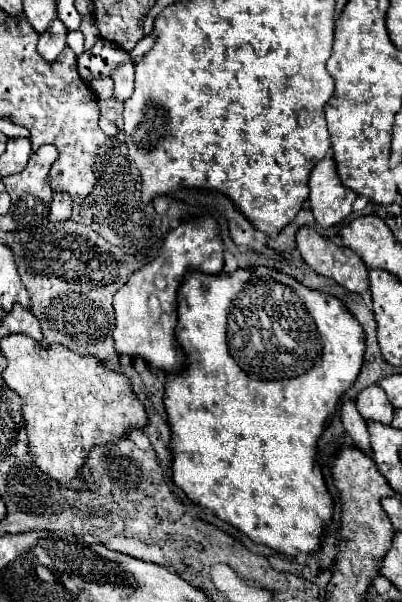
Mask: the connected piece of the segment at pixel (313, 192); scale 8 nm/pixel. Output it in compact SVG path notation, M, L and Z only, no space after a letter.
M325 157L315 165L309 177L309 207L323 229L341 223L351 213L355 199L357 195L341 185L331 157Z

